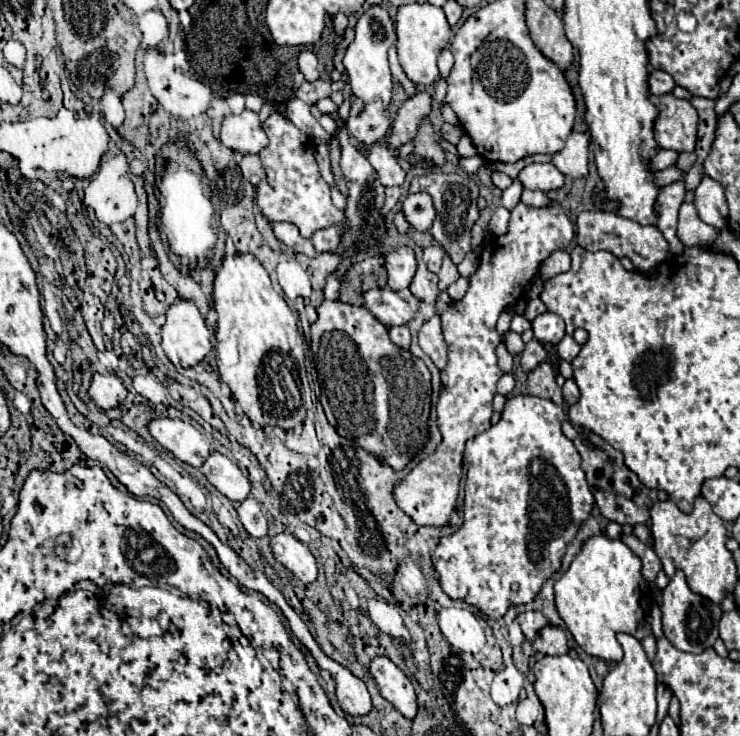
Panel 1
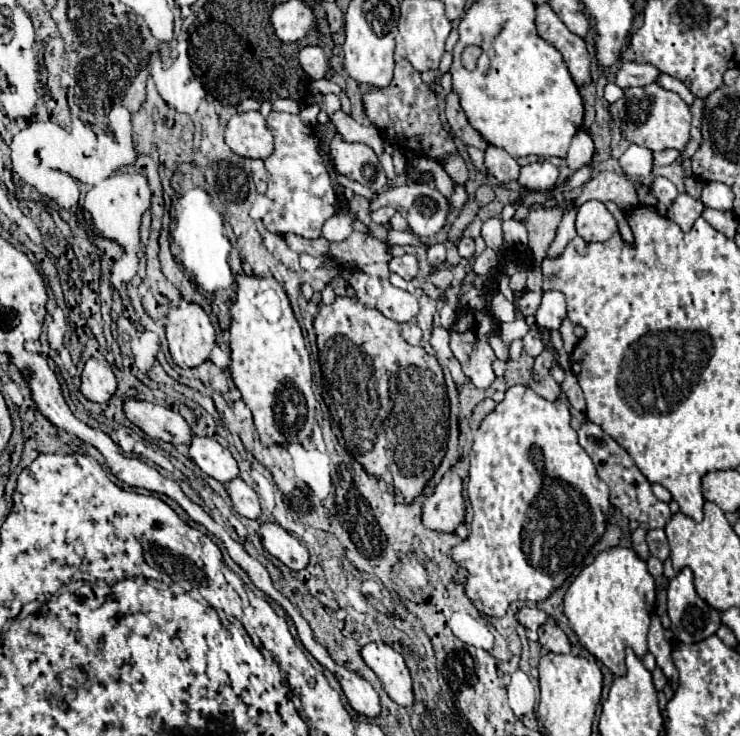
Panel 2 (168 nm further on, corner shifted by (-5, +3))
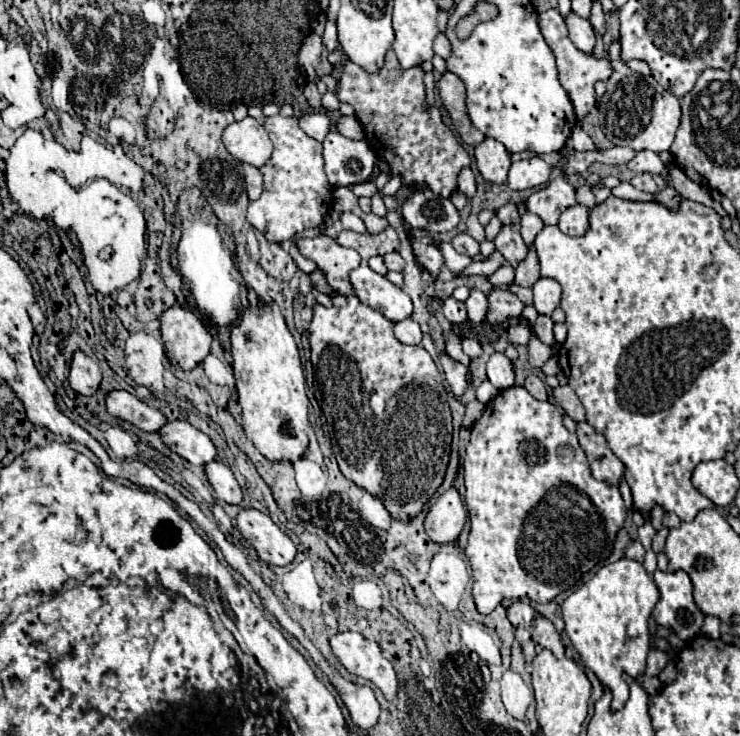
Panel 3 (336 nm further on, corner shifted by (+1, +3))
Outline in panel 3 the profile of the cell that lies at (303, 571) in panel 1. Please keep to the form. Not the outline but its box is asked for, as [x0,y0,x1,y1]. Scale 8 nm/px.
[236,509,296,565]

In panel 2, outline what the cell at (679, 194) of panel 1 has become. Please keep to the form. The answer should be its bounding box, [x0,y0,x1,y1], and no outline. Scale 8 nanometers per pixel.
[652,177,678,215]

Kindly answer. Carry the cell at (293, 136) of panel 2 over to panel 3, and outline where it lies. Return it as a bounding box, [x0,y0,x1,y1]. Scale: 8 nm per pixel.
[248,113,332,243]

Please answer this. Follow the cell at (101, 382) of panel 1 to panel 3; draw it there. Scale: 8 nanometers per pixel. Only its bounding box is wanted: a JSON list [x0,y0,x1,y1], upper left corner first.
[70,351,102,395]

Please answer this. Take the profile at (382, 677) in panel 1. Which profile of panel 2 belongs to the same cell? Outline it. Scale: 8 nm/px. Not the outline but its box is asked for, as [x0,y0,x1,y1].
[360,641,414,707]

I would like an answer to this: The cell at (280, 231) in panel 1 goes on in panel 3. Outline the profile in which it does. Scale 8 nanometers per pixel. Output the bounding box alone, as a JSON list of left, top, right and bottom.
[296,235,360,295]

